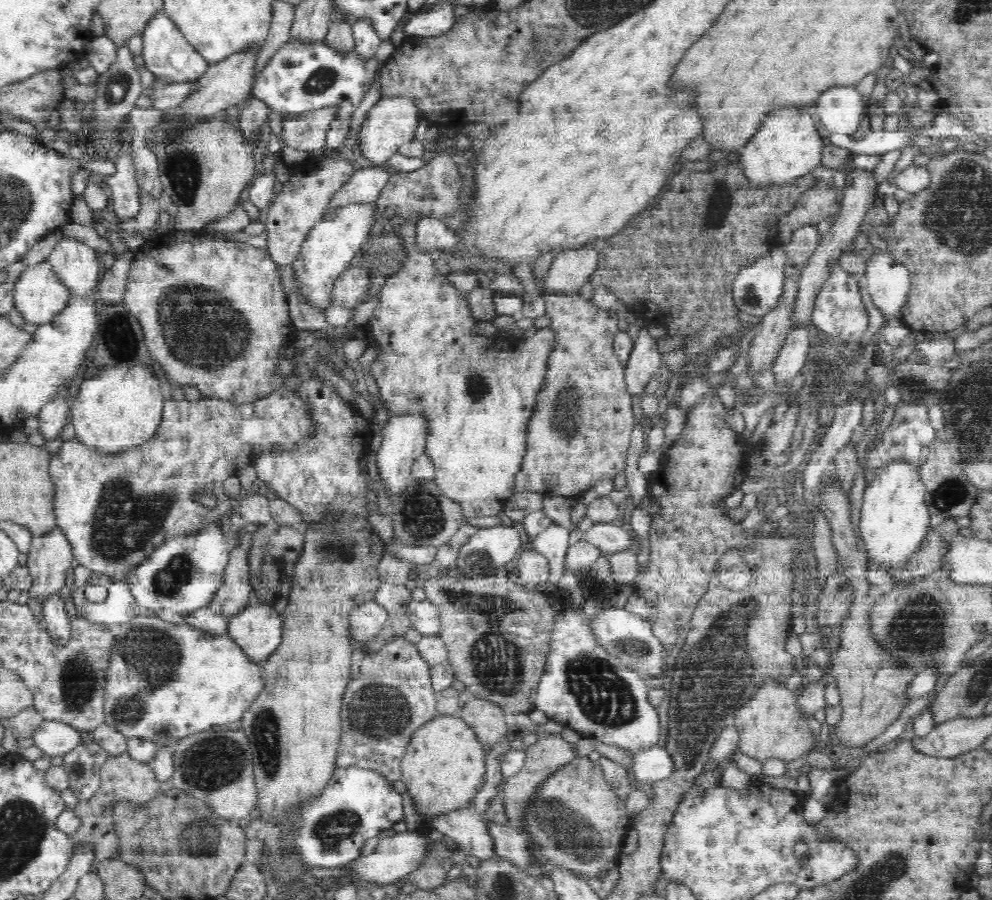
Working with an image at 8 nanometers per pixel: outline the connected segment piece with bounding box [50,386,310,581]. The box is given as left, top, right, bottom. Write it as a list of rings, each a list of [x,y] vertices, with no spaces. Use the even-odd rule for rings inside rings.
[[[281,386],[271,392],[269,395],[262,397],[260,400],[253,402],[252,404],[244,404],[244,406],[232,406],[229,402],[224,402],[218,399],[206,399],[201,398],[198,401],[188,401],[183,399],[175,401],[173,399],[167,400],[163,408],[162,424],[158,427],[158,432],[152,440],[148,440],[146,444],[130,450],[130,452],[124,452],[124,454],[118,455],[102,455],[95,453],[91,448],[86,447],[84,444],[73,439],[69,442],[65,442],[61,447],[60,452],[52,458],[50,464],[50,475],[55,485],[55,514],[57,519],[57,529],[60,534],[68,541],[70,550],[72,551],[73,558],[78,560],[79,564],[84,568],[94,572],[102,573],[110,576],[113,579],[124,581],[130,575],[130,572],[134,572],[136,568],[140,567],[140,564],[145,563],[146,558],[153,557],[154,552],[158,550],[162,545],[169,542],[169,540],[176,539],[178,537],[185,537],[200,532],[206,525],[215,523],[227,512],[231,510],[232,500],[226,496],[224,491],[223,482],[230,477],[237,475],[239,469],[244,469],[254,462],[255,456],[257,456],[263,449],[268,449],[271,445],[278,445],[280,449],[283,447],[290,447],[297,441],[300,441],[308,432],[310,428],[310,421],[308,421],[308,415],[304,413],[300,401],[290,393],[288,388]],[[209,489],[212,490],[217,498],[217,504],[214,508],[204,508],[200,503],[197,503],[192,495],[195,490]]]

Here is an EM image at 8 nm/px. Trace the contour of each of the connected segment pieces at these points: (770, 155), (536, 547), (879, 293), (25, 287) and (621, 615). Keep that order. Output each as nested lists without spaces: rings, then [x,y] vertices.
[[[782,109],[765,118],[759,130],[734,157],[742,166],[746,180],[760,189],[782,187],[808,175],[822,162],[823,143],[816,129],[816,119],[806,110]]]
[[[554,522],[538,532],[531,541],[533,550],[549,560],[549,581],[553,585],[558,586],[560,578],[565,574],[565,560],[570,547],[569,532],[565,526]]]
[[[889,250],[874,252],[866,263],[865,280],[866,290],[870,294],[873,304],[881,311],[884,321],[879,330],[882,330],[892,319],[900,319],[903,308],[909,301],[911,291],[911,271],[899,263]]]
[[[44,261],[29,266],[15,279],[12,290],[14,308],[24,322],[48,324],[71,299],[50,265]]]
[[[610,606],[593,616],[593,629],[598,640],[603,642],[610,654],[621,658],[645,677],[656,677],[666,672],[664,670],[666,670],[665,660],[668,650],[654,634],[651,622],[639,614],[634,614],[625,607]]]

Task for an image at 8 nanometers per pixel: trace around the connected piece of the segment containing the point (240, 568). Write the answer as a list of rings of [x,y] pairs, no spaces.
[[[241,530],[239,533],[239,545],[229,554],[224,584],[209,604],[214,612],[228,617],[236,616],[250,606],[248,602],[250,602],[250,592],[252,592],[248,561],[246,561],[250,534],[241,532]]]

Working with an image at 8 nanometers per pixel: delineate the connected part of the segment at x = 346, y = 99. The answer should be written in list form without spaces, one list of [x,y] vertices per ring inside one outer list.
[[[323,42],[286,43],[255,80],[254,95],[257,100],[285,116],[336,108],[325,140],[325,151],[328,151],[340,147],[346,140],[350,132],[352,113],[361,104],[376,68],[376,60],[362,65],[354,52],[340,55]]]

